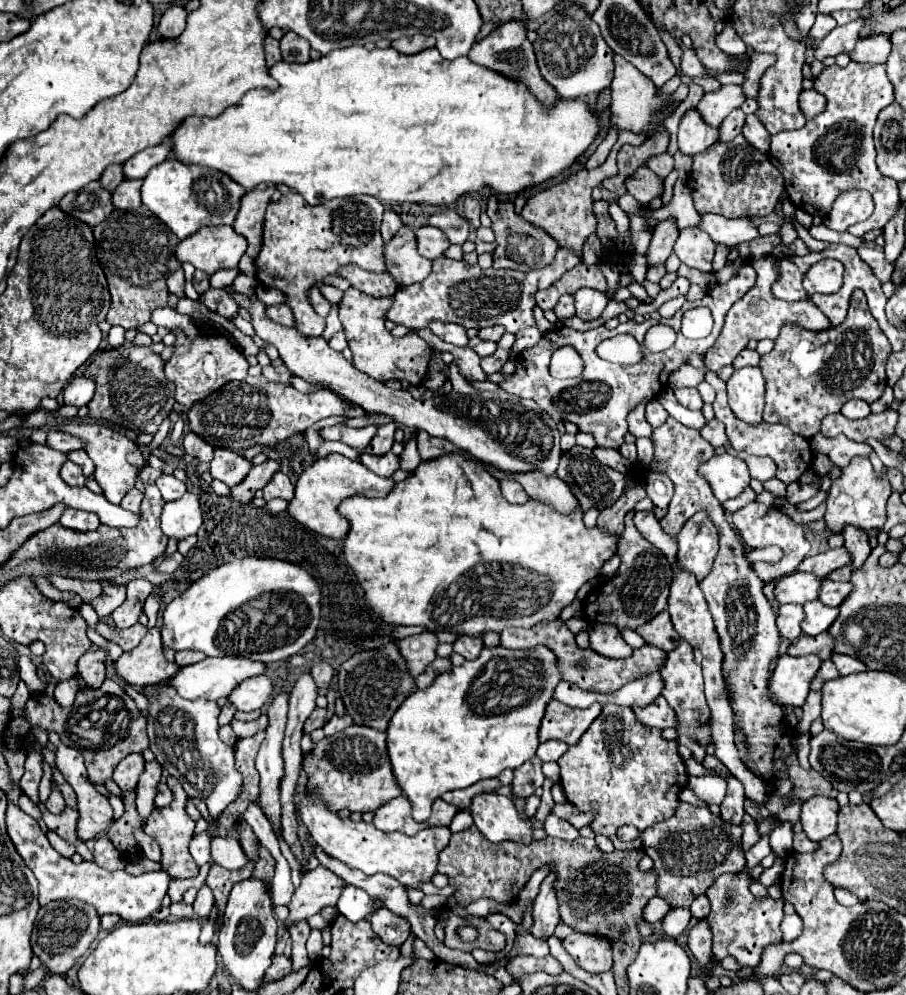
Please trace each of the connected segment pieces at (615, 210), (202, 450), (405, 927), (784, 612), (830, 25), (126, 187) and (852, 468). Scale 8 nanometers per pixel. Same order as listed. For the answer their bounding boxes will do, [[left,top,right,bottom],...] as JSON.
[[608,202,630,233],[182,432,214,464],[370,908,410,946],[776,604,802,642],[810,14,836,40],[112,180,142,210],[826,458,890,534]]

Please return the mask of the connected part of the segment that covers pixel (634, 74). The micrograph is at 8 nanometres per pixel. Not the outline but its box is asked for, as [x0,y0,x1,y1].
[610,54,670,134]

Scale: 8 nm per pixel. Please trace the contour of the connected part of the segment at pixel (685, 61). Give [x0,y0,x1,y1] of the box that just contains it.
[679,43,707,77]

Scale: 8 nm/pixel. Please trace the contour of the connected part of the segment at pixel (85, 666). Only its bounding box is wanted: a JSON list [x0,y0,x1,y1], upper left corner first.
[78,648,106,688]

